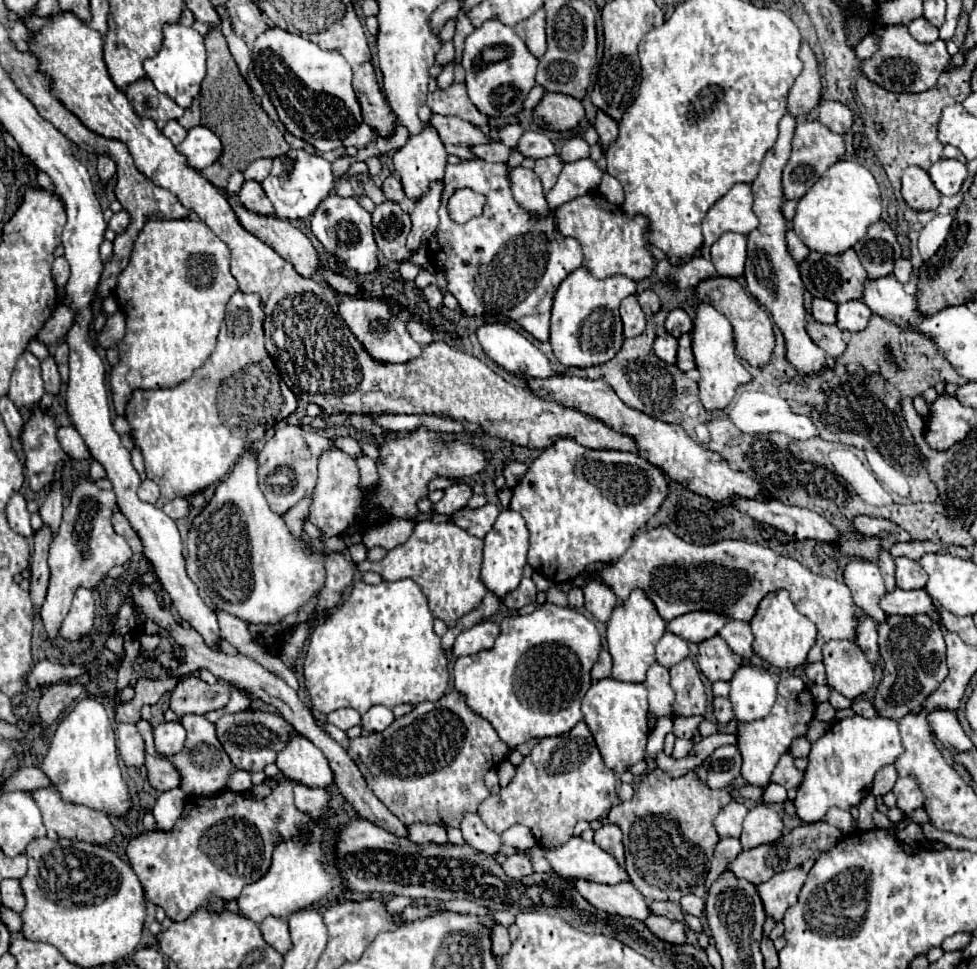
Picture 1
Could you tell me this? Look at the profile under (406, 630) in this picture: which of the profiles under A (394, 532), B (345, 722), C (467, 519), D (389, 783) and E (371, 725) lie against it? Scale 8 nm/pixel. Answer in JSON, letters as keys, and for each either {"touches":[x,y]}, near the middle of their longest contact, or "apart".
{"A":"apart","B":{"touches":[344,707]},"C":"apart","D":{"touches":[430,700]},"E":{"touches":[376,705]}}

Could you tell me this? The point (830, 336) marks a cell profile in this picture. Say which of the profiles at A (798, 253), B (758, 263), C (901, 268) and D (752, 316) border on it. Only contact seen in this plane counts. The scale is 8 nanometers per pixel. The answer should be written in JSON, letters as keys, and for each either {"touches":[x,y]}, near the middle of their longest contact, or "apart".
{"A":"apart","B":{"touches":[814,341]},"C":"apart","D":"apart"}

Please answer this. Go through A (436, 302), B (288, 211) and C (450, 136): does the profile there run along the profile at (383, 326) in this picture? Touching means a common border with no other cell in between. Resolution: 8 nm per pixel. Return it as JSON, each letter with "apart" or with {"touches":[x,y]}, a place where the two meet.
{"A":"apart","B":"apart","C":"apart"}

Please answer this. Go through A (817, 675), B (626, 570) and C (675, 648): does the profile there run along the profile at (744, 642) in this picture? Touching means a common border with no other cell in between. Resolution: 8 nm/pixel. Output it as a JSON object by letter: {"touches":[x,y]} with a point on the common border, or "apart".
{"A":"apart","B":{"touches":[739,619]},"C":"apart"}

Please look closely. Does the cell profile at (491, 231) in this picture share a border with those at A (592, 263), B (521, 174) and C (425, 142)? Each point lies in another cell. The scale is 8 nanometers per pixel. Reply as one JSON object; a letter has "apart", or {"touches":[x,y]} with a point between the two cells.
{"A":{"touches":[570,237]},"B":{"touches":[520,205]},"C":{"touches":[444,171]}}

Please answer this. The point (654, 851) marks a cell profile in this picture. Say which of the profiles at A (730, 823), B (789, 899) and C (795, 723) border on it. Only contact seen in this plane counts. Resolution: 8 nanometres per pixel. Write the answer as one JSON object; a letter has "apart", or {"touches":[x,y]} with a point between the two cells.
{"A":{"touches":[716,816]},"B":"apart","C":{"touches":[744,779]}}

